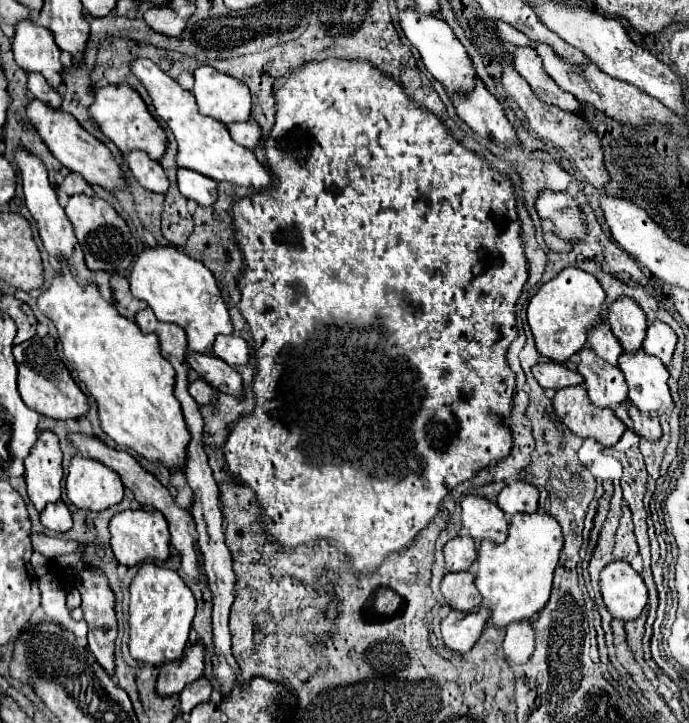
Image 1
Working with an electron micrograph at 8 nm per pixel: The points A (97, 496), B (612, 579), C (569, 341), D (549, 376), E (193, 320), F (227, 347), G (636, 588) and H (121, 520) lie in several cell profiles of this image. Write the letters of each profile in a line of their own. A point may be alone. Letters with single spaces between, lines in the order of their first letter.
A
B G
C
D
E
F
H

